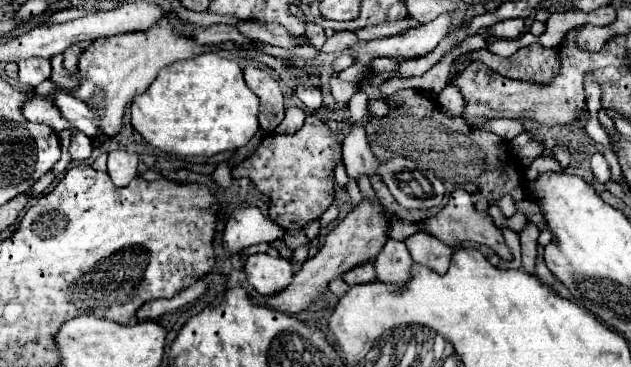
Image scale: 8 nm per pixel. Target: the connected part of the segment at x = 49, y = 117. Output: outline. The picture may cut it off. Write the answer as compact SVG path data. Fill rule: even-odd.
M22 106L22 114L26 116L26 120L48 124L56 132L72 128L72 124L68 124L66 118L54 106Z

